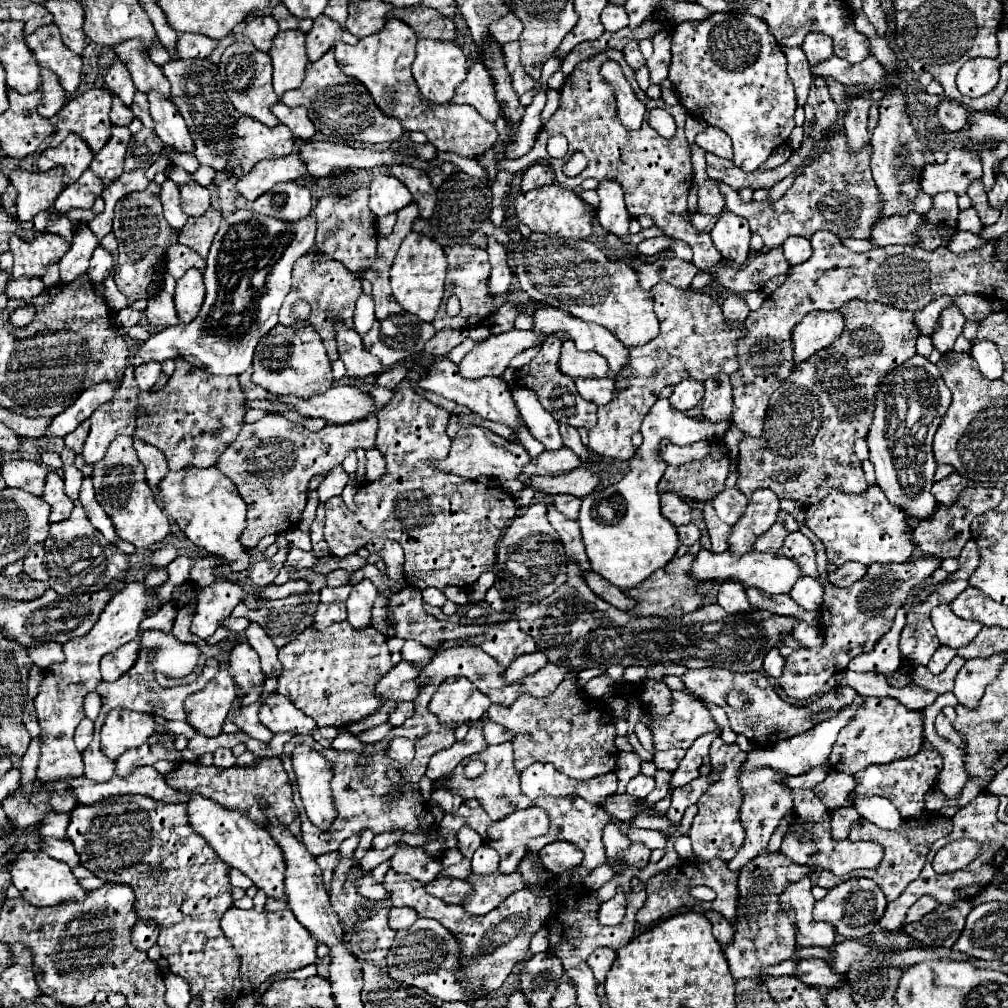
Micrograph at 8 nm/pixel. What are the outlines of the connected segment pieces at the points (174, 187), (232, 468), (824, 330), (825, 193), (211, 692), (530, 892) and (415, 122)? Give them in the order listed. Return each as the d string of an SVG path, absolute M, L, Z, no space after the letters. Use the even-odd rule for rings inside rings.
M166 178L166 182L160 188L160 200L162 200L162 206L164 206L164 216L174 230L180 230L186 224L186 218L188 218L182 212L182 200L178 196L178 188L180 186L176 182L172 182L170 178Z
M266 414L258 422L244 424L238 438L216 462L220 472L236 482L236 488L248 506L246 528L240 536L240 544L244 548L254 548L266 534L288 532L290 524L298 524L306 506L306 488L312 476L338 466L350 450L372 450L376 430L376 416L340 426L326 424L320 432L310 432L302 424L294 424L280 414Z
M810 312L792 332L794 342L794 362L800 364L820 348L832 344L838 336L842 336L842 312Z
M834 132L822 154L796 176L790 190L776 202L748 202L744 204L736 190L716 182L718 190L726 198L726 208L744 216L754 232L764 240L766 248L784 244L788 236L804 236L804 230L830 230L838 238L868 238L870 228L878 220L880 202L878 188L874 186L870 172L870 146L858 154L848 154L844 132ZM830 216L830 218L826 218Z
M222 668L216 674L216 678L208 682L206 688L186 698L184 708L188 714L188 722L196 728L196 732L204 736L218 736L234 704L234 698L236 698L236 684L230 672Z
M388 870L384 884L386 892L390 892L388 906L412 906L418 916L434 918L458 936L462 946L462 966L466 970L460 980L472 992L478 988L484 988L484 992L500 988L506 976L512 972L514 964L530 956L530 938L544 926L546 916L550 914L550 900L546 900L546 896L538 896L534 888L522 888L510 894L498 908L490 910L486 916L470 916L460 904L452 906L426 894L424 886L412 876Z
M388 20L380 32L362 38L356 46L338 42L334 46L336 62L344 74L364 82L376 104L388 116L400 118L404 130L424 132L428 136L428 142L442 152L456 152L458 156L478 158L482 152L486 152L486 148L492 148L498 140L494 124L484 120L478 114L478 110L470 106L424 104L424 98L418 92L418 86L410 72L412 60L416 56L416 42L418 38L414 36L414 30L408 24L404 24L402 20Z

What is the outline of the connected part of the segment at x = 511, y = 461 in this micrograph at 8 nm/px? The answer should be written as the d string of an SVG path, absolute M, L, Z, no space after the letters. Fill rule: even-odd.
M468 426L462 428L450 448L450 454L446 460L438 464L444 472L452 472L464 478L478 478L478 476L494 476L500 480L522 480L522 468L530 462L530 454L522 444L506 440L486 428L480 426Z

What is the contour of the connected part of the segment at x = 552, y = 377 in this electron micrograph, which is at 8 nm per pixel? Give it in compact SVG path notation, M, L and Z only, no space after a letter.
M550 336L544 340L540 352L530 360L530 364L522 366L520 370L516 370L516 384L524 384L528 388L532 388L540 400L540 404L558 420L564 424L570 424L574 428L592 428L598 420L596 404L586 402L574 384L574 378L570 376L562 376L562 372L558 372L558 356L560 356L560 338L558 336Z

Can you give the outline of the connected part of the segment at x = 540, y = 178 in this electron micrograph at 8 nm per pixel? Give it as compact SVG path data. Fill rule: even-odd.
M534 164L530 168L524 170L524 178L522 178L522 190L534 190L540 188L544 184L554 184L554 170L548 164Z

